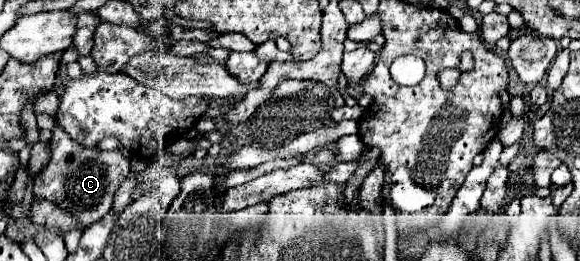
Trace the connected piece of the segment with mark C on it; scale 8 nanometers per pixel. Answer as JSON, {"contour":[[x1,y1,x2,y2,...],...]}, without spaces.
{"contour":[[59,125,53,127,53,137,49,145,51,161,43,169,43,173,34,177,33,195,57,203,63,211,67,211,85,225,103,219,103,215,107,215,111,209,115,191,129,175,129,159,125,159,119,151,99,151,81,147,73,143,65,135,65,131,61,131]]}

